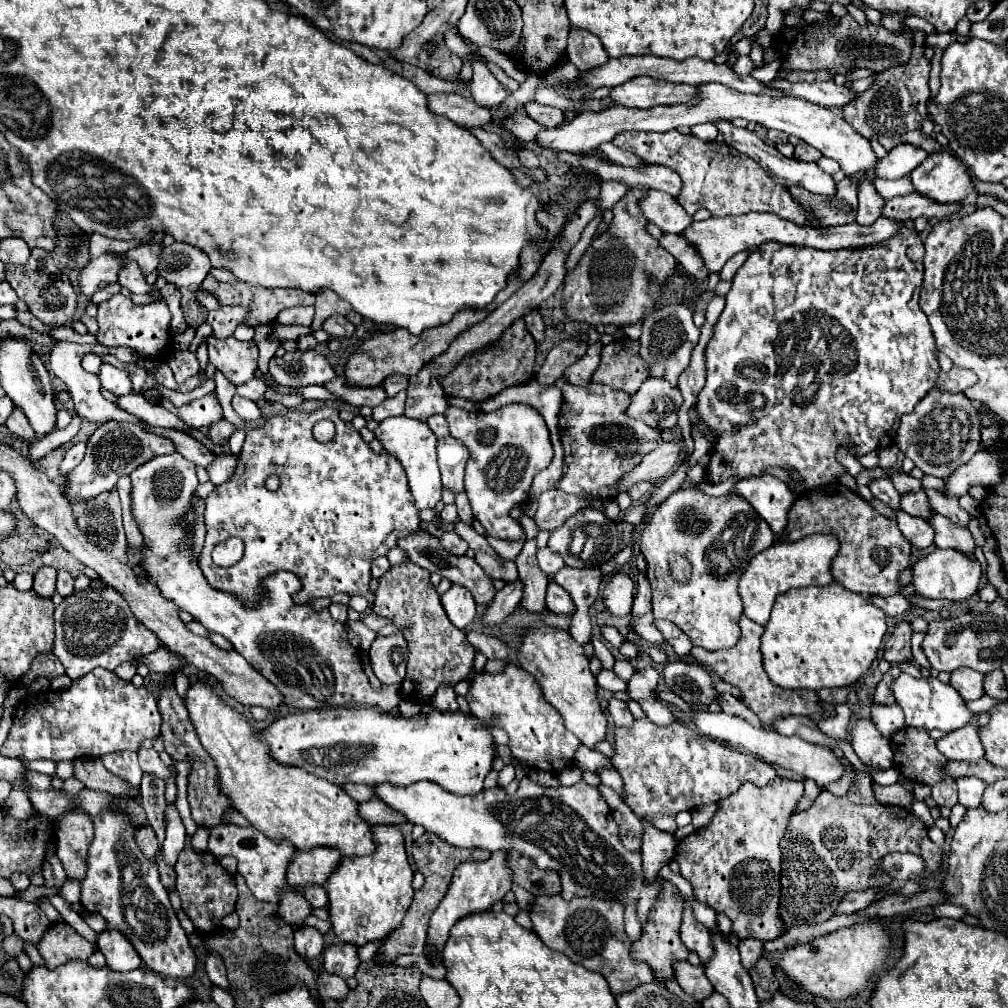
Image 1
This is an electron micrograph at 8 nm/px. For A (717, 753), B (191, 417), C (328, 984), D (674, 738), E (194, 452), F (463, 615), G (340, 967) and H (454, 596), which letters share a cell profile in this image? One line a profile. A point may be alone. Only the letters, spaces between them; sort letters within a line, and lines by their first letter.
A D
B
C
E
F H
G

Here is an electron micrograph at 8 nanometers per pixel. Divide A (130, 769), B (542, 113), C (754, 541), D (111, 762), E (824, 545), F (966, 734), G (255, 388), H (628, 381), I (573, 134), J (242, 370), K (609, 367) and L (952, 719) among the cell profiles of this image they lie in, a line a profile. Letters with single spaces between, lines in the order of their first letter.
A D
B
C
E
F
G
H K
I
J
L

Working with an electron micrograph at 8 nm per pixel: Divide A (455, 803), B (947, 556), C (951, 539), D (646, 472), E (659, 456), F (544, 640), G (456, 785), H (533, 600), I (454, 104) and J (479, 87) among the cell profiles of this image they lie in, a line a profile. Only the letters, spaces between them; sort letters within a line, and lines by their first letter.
A
B
C
D E
F
G
H
I
J

